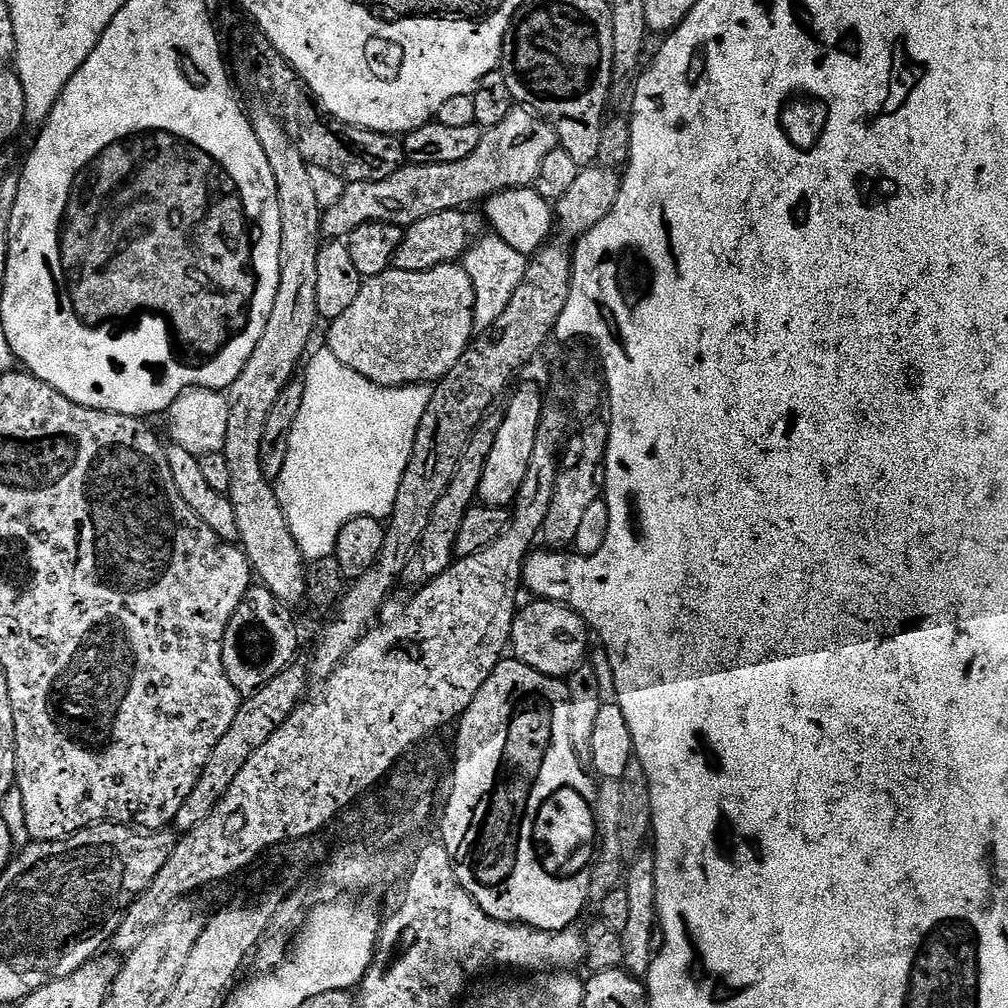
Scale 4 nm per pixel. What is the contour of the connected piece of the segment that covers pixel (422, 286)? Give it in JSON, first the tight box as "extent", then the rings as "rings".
{"extent":[326,262,476,388],"rings":[[[456,262],[434,266],[425,272],[389,270],[377,276],[367,277],[360,285],[358,298],[354,298],[354,306],[350,306],[346,310],[346,314],[342,314],[342,318],[331,321],[327,328],[328,340],[326,340],[326,347],[332,351],[334,358],[338,358],[338,362],[342,362],[342,366],[350,366],[350,370],[362,374],[362,378],[366,378],[375,384],[381,384],[383,388],[403,388],[418,384],[431,385],[433,382],[438,382],[444,377],[456,365],[458,358],[462,358],[462,354],[473,343],[474,329],[476,328],[476,290],[472,285],[470,274]]]}

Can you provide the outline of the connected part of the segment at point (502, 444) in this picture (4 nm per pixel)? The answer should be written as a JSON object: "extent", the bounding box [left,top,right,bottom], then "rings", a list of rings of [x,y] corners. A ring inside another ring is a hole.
{"extent":[478,384,544,508],"rings":[[[524,384],[509,402],[508,409],[502,412],[498,434],[494,438],[494,450],[490,450],[490,458],[486,458],[486,466],[482,470],[478,500],[487,508],[508,508],[516,499],[522,486],[522,478],[526,478],[526,470],[534,454],[534,442],[538,438],[543,400],[544,392],[541,385]]]}

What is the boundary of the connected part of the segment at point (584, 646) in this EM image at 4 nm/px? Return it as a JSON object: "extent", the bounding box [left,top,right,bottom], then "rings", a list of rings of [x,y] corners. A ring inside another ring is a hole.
{"extent":[510,600,590,678],"rings":[[[555,600],[531,601],[515,613],[512,622],[510,648],[515,659],[526,666],[538,670],[544,676],[567,678],[585,663],[588,656],[588,636],[590,629],[583,616],[571,606]]]}

